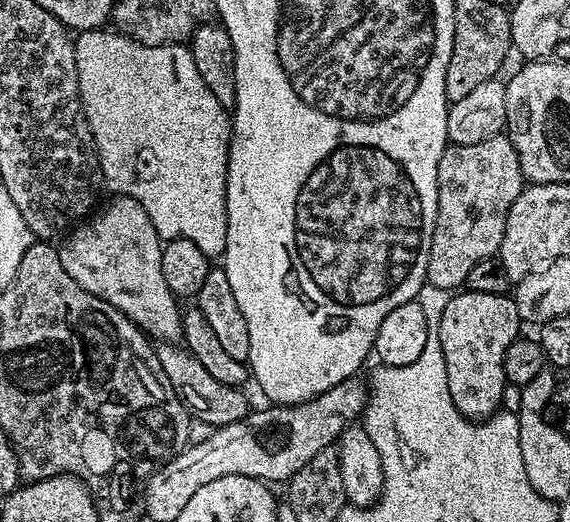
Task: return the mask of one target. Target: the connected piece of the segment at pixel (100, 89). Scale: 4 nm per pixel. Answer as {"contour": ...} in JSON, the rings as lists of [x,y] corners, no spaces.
{"contour":[[[106,28],[89,29],[80,32],[74,38],[75,58],[79,72],[79,98],[83,100],[83,114],[95,136],[95,150],[101,155],[101,177],[111,184],[111,193],[115,195],[133,195],[141,207],[145,207],[145,215],[149,215],[149,223],[157,231],[164,242],[173,239],[189,239],[189,243],[197,243],[201,251],[205,251],[208,259],[222,258],[225,251],[225,235],[227,234],[227,204],[225,203],[225,183],[227,182],[227,156],[231,146],[231,118],[228,110],[215,103],[213,91],[205,87],[205,79],[197,72],[197,63],[193,63],[193,55],[187,47],[145,47],[140,41],[132,41],[118,31],[107,33]]]}

